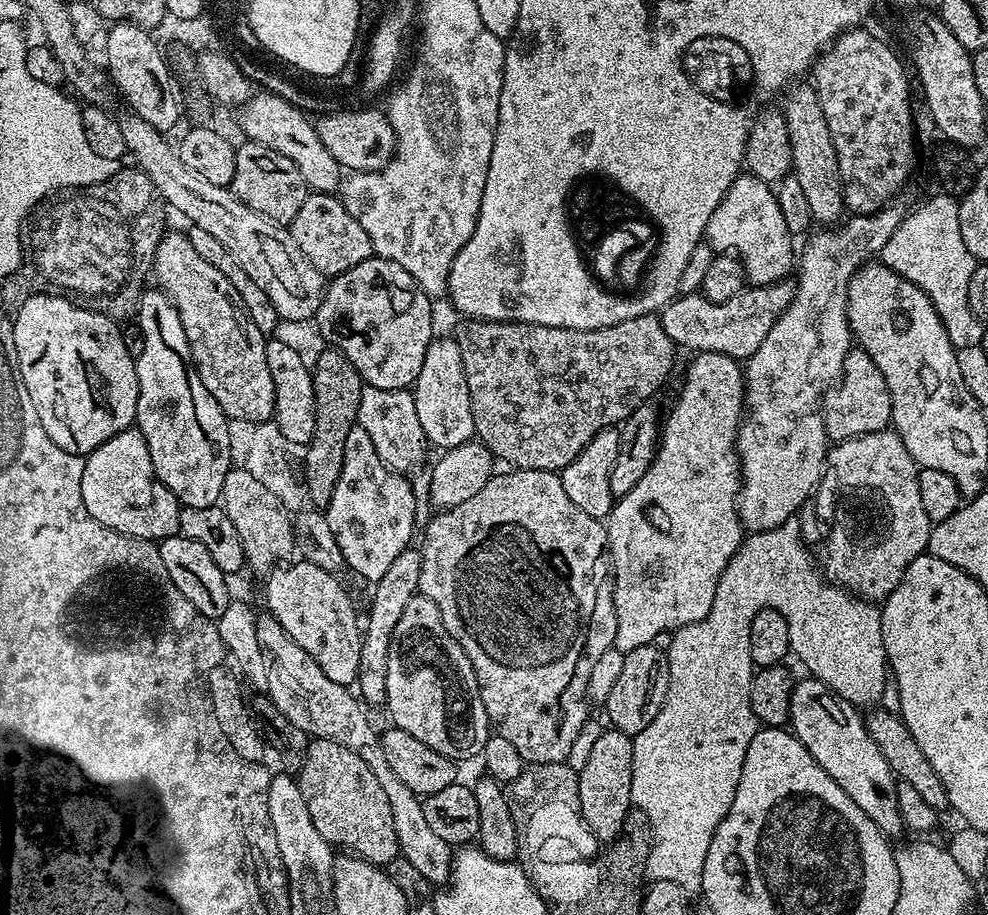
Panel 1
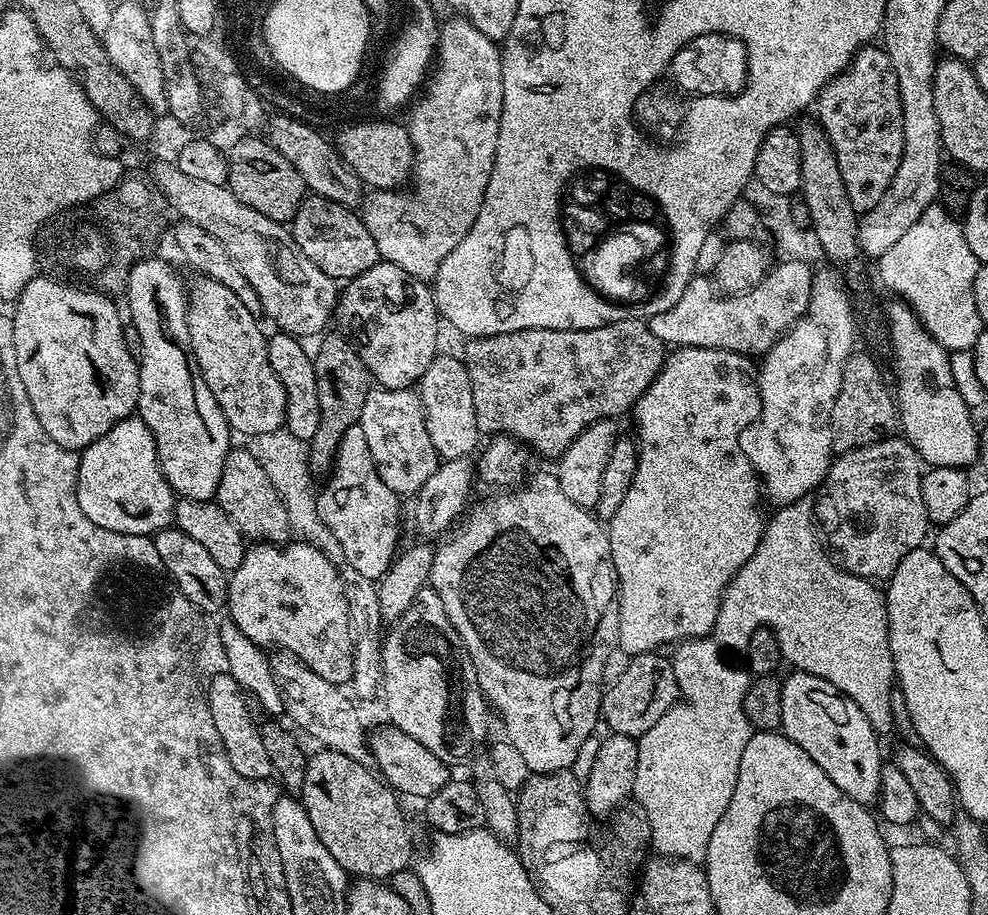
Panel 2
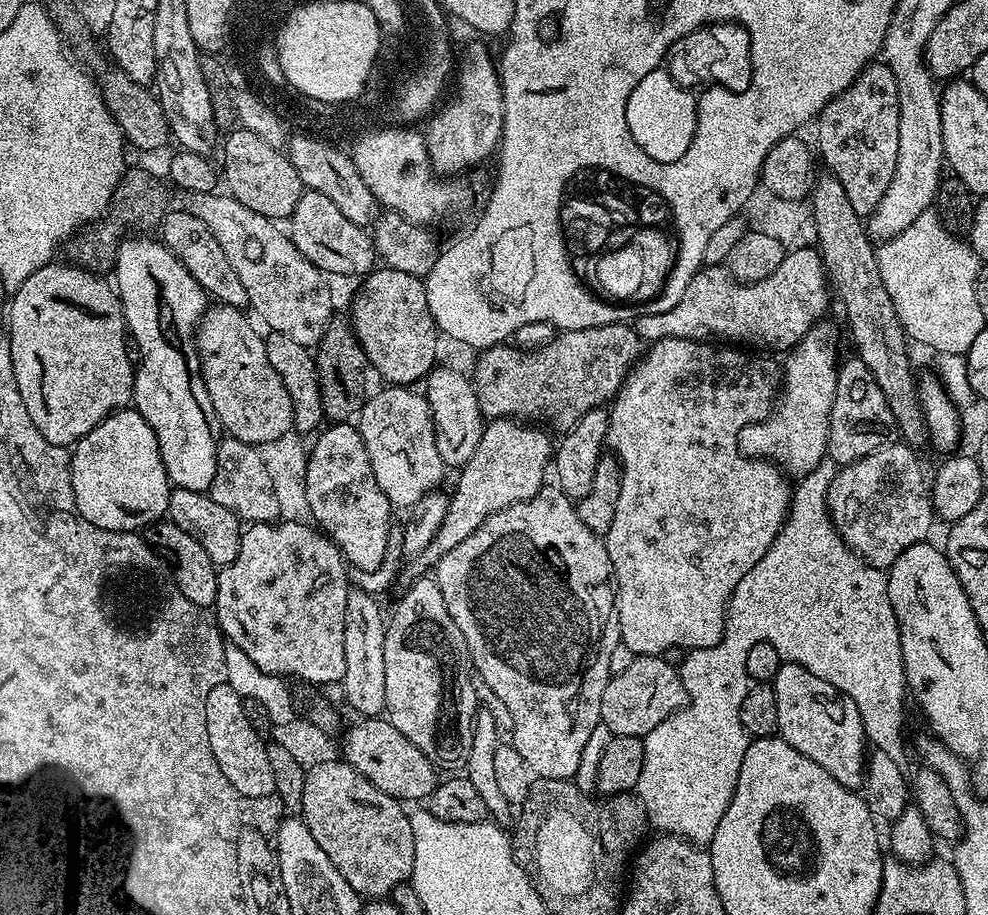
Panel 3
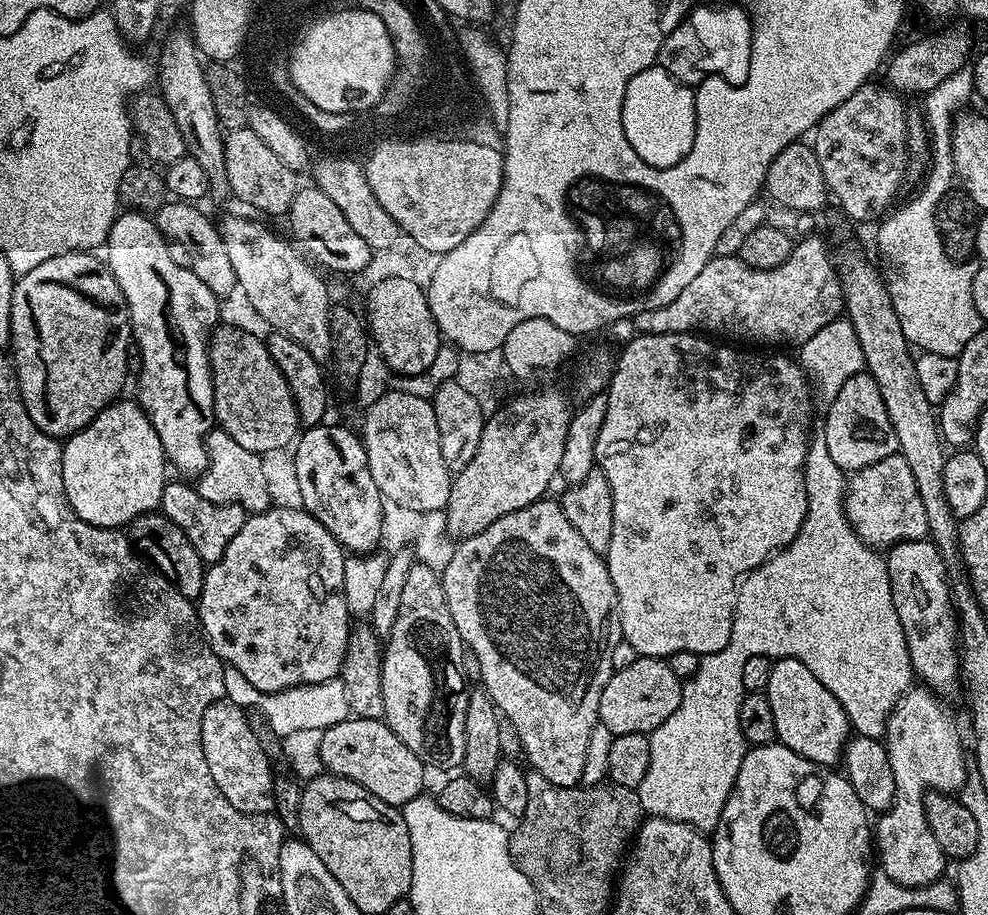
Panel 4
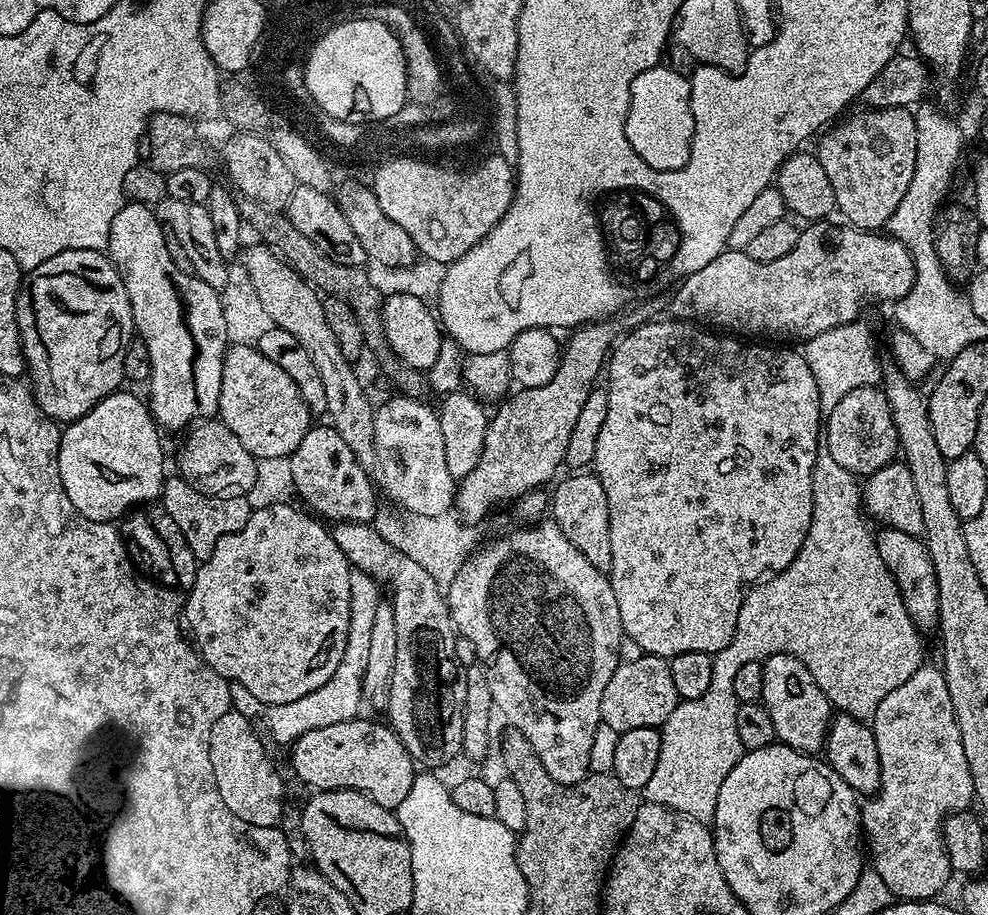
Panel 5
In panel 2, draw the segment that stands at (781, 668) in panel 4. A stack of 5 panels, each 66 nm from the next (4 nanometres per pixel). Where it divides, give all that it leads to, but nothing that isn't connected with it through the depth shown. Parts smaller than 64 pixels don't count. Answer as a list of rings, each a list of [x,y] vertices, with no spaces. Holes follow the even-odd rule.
[[[789,671],[788,677],[782,680],[782,722],[779,731],[790,738],[818,766],[822,766],[826,778],[842,790],[854,802],[872,806],[879,801],[880,783],[884,764],[880,760],[878,733],[870,726],[870,718],[846,698],[830,682],[814,678],[814,674]]]

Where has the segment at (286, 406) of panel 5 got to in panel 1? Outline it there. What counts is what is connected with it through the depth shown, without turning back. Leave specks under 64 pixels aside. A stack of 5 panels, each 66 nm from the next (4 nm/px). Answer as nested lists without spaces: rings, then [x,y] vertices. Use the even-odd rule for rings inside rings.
[[[165,231],[154,255],[156,280],[182,318],[186,342],[190,342],[192,362],[202,386],[218,402],[229,420],[269,423],[276,415],[274,378],[266,366],[265,333],[250,322],[250,314],[242,302],[242,294],[234,290],[234,282],[218,270],[194,246],[183,232]]]

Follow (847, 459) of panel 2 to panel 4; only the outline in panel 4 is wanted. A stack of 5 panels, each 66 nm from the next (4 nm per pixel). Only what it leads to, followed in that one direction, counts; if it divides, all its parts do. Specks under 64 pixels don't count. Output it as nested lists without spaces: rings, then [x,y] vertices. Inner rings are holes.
[[[899,454],[851,473],[844,494],[844,513],[856,537],[877,550],[887,550],[903,540],[922,540],[928,536],[926,509],[918,496],[914,473],[906,458]]]

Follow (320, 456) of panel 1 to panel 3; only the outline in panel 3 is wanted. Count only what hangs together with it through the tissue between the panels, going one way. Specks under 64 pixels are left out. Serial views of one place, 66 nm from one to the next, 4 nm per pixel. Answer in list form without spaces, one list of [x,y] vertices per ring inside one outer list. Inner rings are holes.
[[[333,315],[326,326],[326,334],[322,334],[320,343],[315,345],[314,355],[325,417],[332,422],[351,421],[364,406],[364,368],[366,372],[369,362],[347,315]]]

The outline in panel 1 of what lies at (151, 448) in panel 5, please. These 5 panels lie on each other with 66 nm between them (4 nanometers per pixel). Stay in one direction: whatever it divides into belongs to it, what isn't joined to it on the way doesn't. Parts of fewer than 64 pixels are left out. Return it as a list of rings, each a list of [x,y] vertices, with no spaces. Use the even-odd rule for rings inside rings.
[[[135,426],[122,434],[114,434],[110,442],[102,442],[98,450],[88,453],[82,470],[82,502],[102,526],[127,536],[159,542],[177,535],[180,530],[182,505],[154,474],[146,438],[142,438]]]

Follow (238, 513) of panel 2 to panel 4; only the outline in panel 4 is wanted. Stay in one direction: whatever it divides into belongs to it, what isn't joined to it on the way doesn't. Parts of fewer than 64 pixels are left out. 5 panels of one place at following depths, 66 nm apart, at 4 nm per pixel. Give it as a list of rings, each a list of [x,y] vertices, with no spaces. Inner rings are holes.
[[[222,430],[209,432],[207,442],[208,469],[198,478],[202,498],[210,498],[210,502],[219,504],[237,504],[248,514],[266,511],[273,503],[274,496],[270,491],[270,481],[266,474],[262,474],[261,453],[238,446],[238,442],[234,442],[234,438]]]

